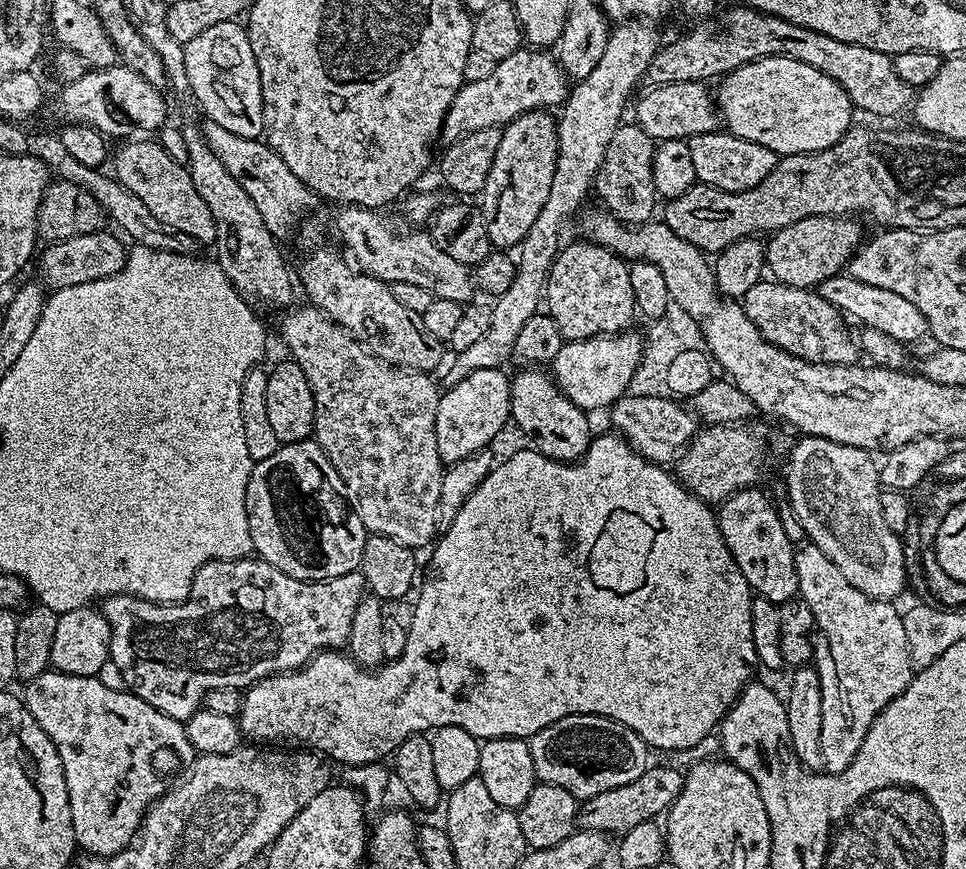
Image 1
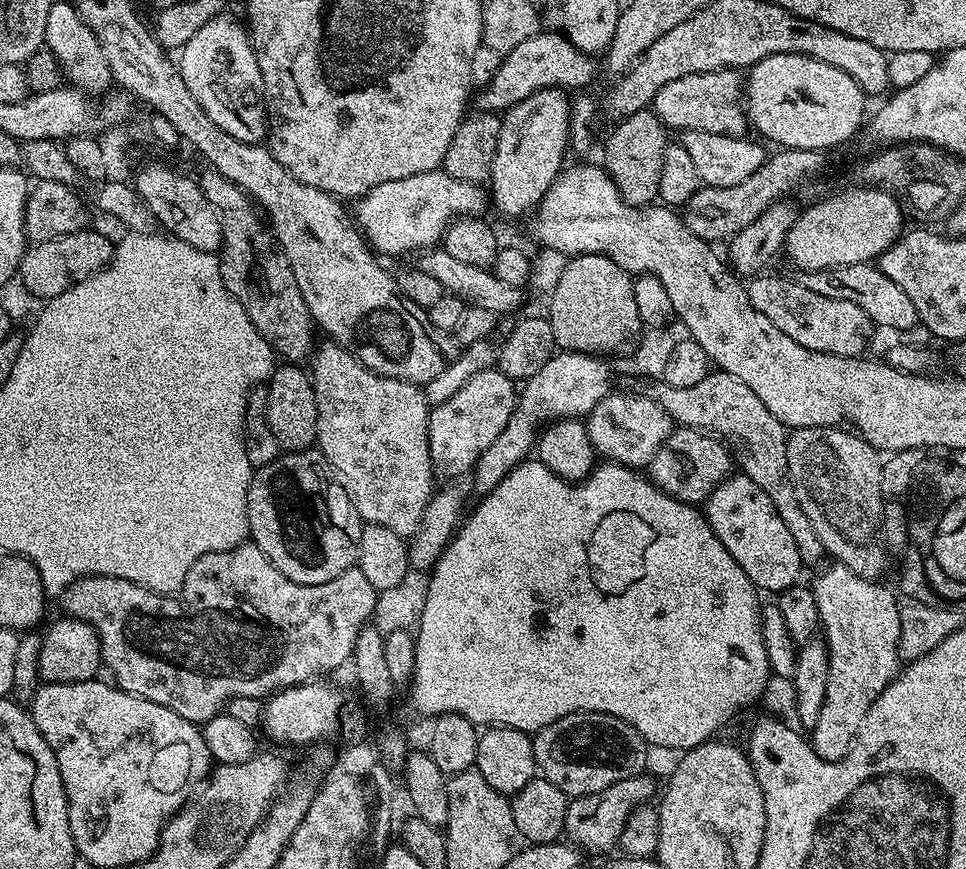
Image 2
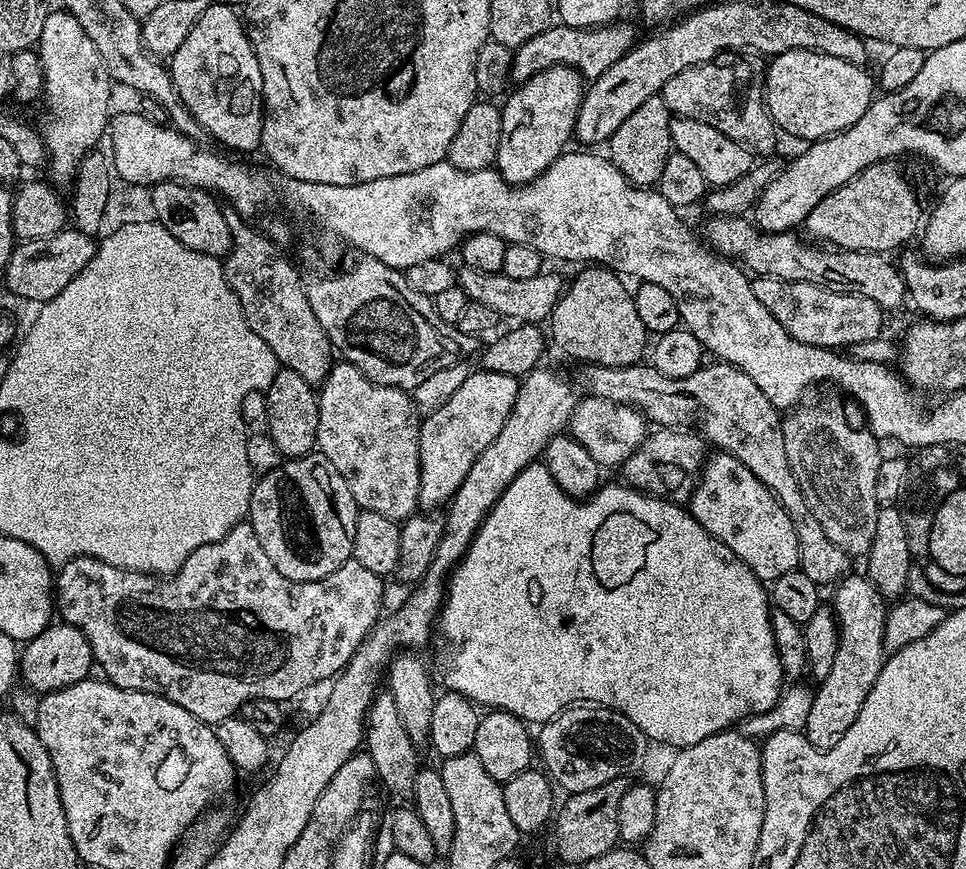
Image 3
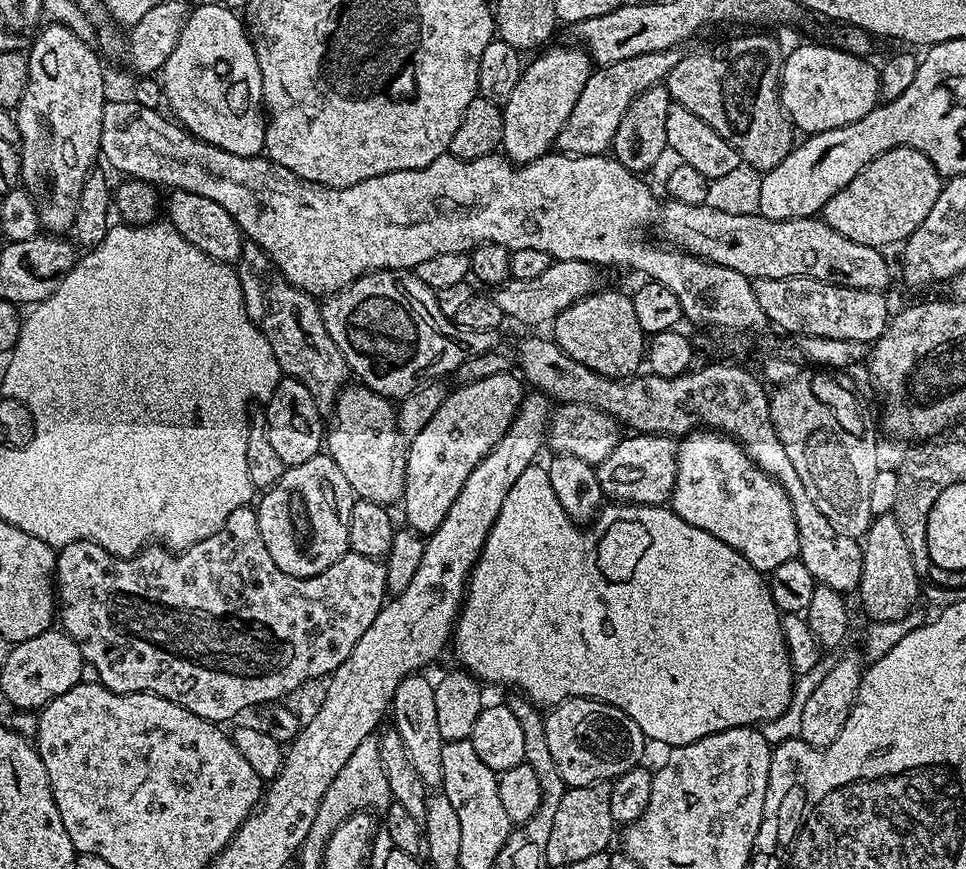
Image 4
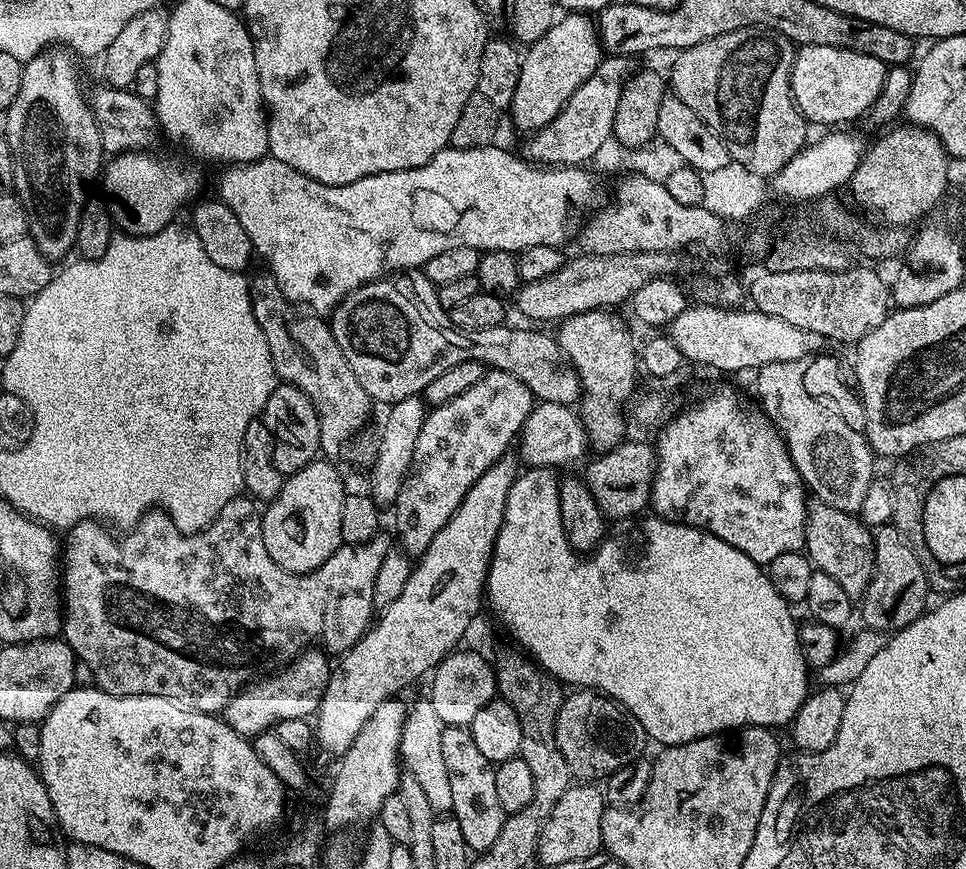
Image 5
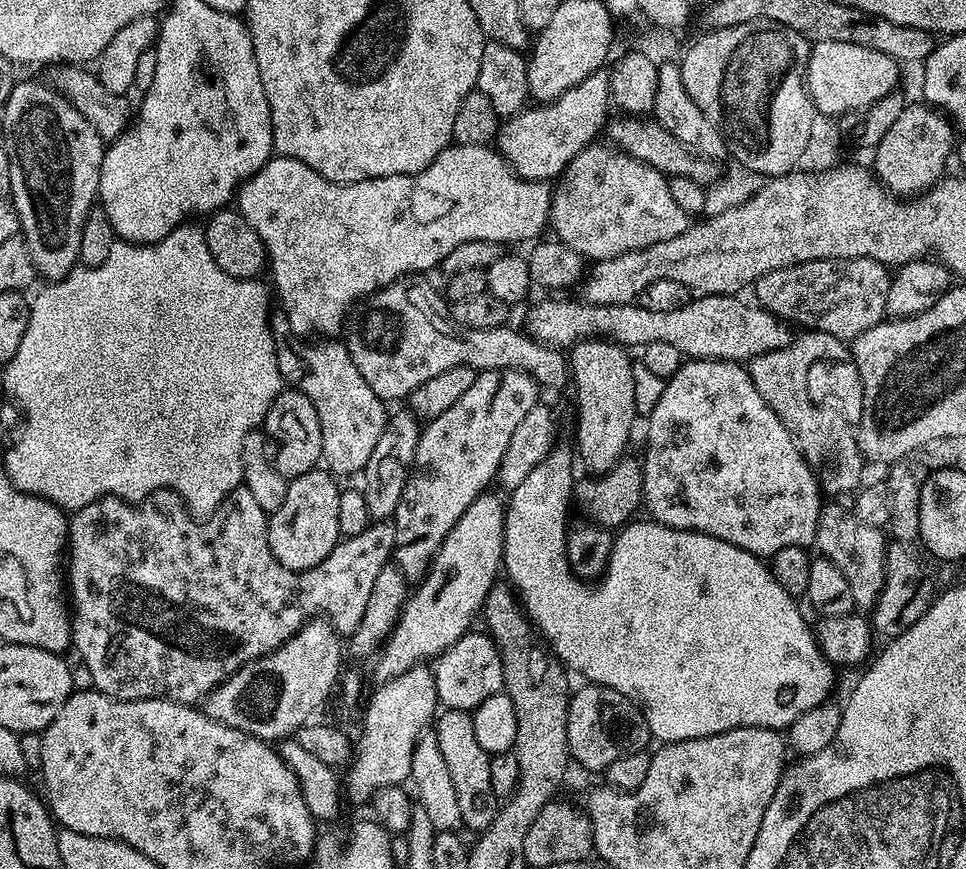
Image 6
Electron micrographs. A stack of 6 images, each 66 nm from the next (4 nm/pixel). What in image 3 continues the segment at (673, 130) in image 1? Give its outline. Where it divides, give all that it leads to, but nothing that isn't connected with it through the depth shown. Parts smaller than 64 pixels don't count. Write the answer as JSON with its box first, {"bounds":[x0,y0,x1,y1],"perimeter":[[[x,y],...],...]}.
{"bounds":[662,54,778,157],"perimeter":[[[725,54],[674,74],[662,93],[669,113],[706,122],[757,157],[771,157],[768,155],[776,148],[778,129],[764,104],[764,72],[759,62],[752,54]]]}

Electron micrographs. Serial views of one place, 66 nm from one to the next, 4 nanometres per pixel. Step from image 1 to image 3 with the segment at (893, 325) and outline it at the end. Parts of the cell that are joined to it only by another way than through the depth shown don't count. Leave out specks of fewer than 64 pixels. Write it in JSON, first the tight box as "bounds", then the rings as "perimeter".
{"bounds":[703,216,906,310],"perimeter":[[[712,216],[704,228],[703,239],[707,247],[733,262],[739,262],[756,276],[821,284],[823,288],[832,288],[836,292],[849,292],[870,298],[885,310],[902,307],[904,300],[906,304],[906,289],[899,267],[893,261],[891,264],[887,255],[878,252],[846,252],[831,246],[821,246],[809,242],[795,231],[763,233],[751,219],[744,219],[748,218]]]}

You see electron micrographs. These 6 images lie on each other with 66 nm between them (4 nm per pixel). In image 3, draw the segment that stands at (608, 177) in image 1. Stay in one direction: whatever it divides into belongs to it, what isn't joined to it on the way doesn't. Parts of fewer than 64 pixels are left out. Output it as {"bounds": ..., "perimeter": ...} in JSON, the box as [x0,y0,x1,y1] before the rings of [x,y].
{"bounds":[606,95,674,186],"perimeter":[[[663,95],[651,96],[614,130],[614,134],[606,141],[607,155],[612,164],[618,166],[624,177],[637,186],[656,186],[660,183],[662,166],[666,166],[666,158],[674,151],[670,138],[670,126],[673,117],[668,111]]]}

